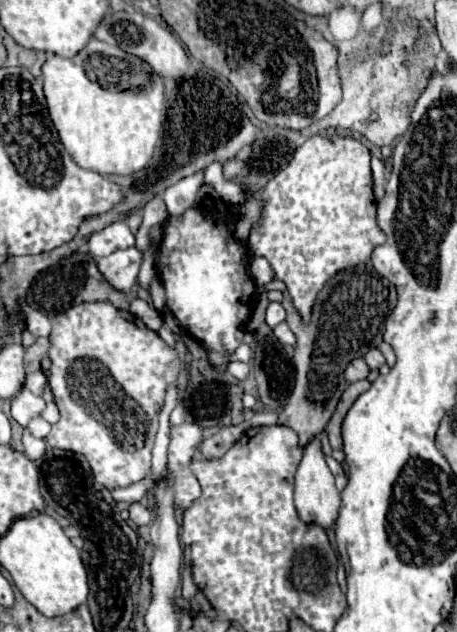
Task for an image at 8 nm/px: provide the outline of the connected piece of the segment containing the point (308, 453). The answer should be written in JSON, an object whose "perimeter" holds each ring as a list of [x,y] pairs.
{"perimeter":[[[313,438],[303,450],[303,460],[295,474],[295,508],[297,508],[299,518],[305,524],[319,524],[321,528],[331,528],[337,520],[337,512],[341,508],[341,498],[335,488],[333,474],[325,464],[323,452],[319,446],[319,438]]]}

